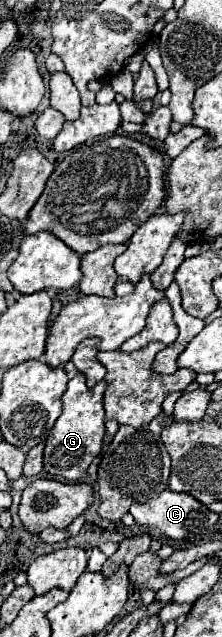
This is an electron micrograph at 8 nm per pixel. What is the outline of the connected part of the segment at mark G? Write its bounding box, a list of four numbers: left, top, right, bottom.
[44,373,106,481]

